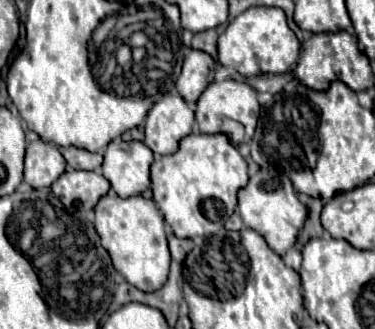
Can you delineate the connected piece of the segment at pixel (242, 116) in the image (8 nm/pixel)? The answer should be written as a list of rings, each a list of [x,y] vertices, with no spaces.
[[[225,79],[225,81],[213,81],[203,91],[203,95],[197,101],[195,121],[197,121],[199,129],[201,129],[201,133],[213,135],[213,133],[221,133],[219,121],[223,117],[229,117],[229,119],[239,121],[245,127],[245,139],[251,139],[253,137],[253,131],[255,131],[255,125],[257,125],[257,119],[259,119],[259,113],[261,113],[261,107],[257,103],[257,93],[247,83]]]

